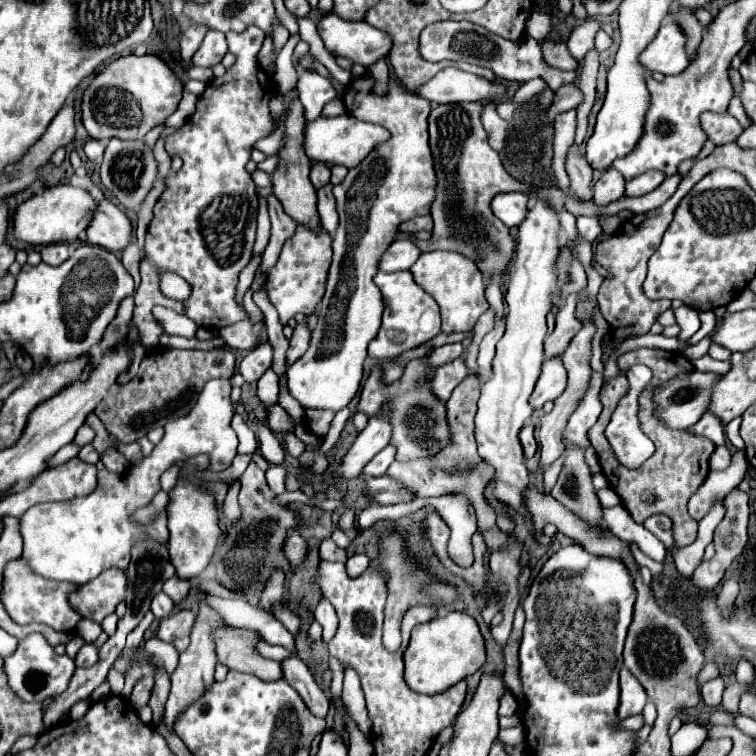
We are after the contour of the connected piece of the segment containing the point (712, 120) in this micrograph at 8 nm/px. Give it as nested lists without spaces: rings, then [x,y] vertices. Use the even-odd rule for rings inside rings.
[[[711,111],[701,113],[701,127],[705,129],[707,139],[713,141],[715,145],[733,143],[743,133],[741,123],[729,113],[721,113],[721,115],[715,115]]]

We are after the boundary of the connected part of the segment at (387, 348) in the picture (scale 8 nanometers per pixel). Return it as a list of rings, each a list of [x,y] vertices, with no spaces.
[[[411,271],[399,273],[377,273],[377,287],[385,295],[385,313],[383,325],[377,337],[369,343],[369,357],[373,359],[393,359],[407,349],[415,349],[427,341],[431,341],[441,331],[441,315],[437,301],[413,281]]]

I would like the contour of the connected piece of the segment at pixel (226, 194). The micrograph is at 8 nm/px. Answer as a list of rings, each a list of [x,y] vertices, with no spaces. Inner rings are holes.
[[[249,27],[243,33],[227,33],[229,53],[235,55],[235,63],[225,71],[225,75],[215,77],[207,83],[207,89],[199,95],[195,113],[185,121],[181,129],[165,137],[165,151],[169,155],[181,157],[183,167],[175,175],[169,175],[165,179],[167,187],[153,208],[153,219],[145,235],[145,259],[140,263],[141,283],[134,294],[133,323],[141,331],[141,343],[147,349],[158,347],[159,338],[164,333],[163,328],[151,315],[151,309],[156,305],[187,315],[199,327],[209,329],[221,329],[225,325],[245,319],[247,315],[245,309],[241,309],[235,301],[237,275],[251,261],[251,249],[257,229],[255,183],[247,173],[245,165],[249,161],[255,141],[269,135],[273,129],[269,115],[269,99],[275,95],[273,79],[265,75],[265,71],[257,63],[257,49],[261,49],[263,37],[265,33],[257,27]],[[163,271],[171,271],[191,285],[189,299],[182,303],[162,294],[159,288],[159,275]]]

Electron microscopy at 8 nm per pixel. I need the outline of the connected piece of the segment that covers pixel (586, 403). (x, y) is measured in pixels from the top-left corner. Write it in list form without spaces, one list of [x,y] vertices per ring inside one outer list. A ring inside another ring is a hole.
[[[593,371],[591,387],[585,393],[585,397],[581,399],[575,413],[571,415],[569,423],[567,423],[567,429],[565,429],[565,435],[563,435],[565,445],[575,445],[575,447],[579,447],[583,451],[587,447],[591,447],[587,431],[589,431],[589,427],[593,427],[593,423],[597,423],[597,417],[601,413],[601,401],[599,401],[601,383],[603,383],[603,375]]]

